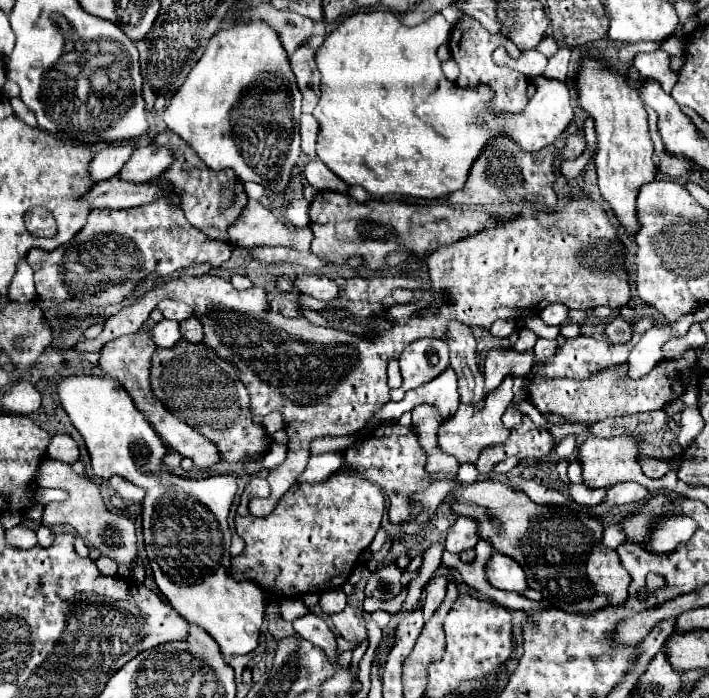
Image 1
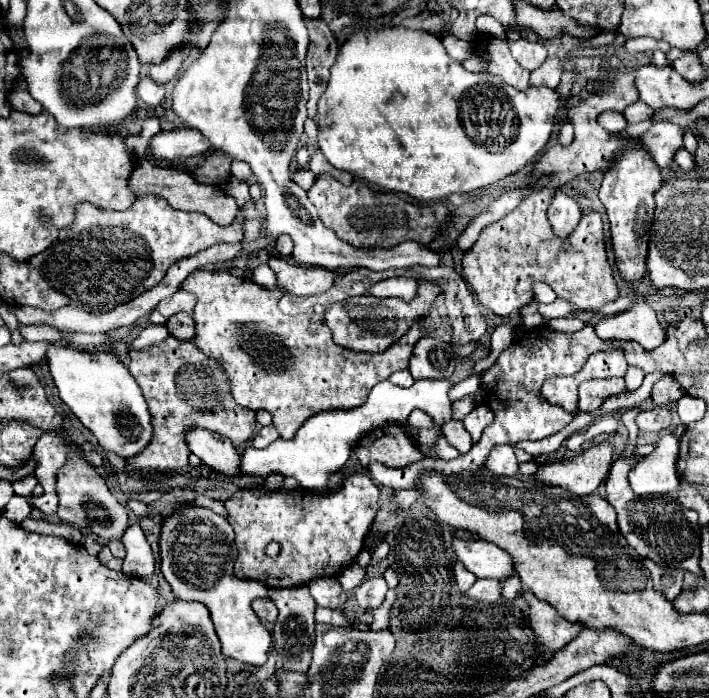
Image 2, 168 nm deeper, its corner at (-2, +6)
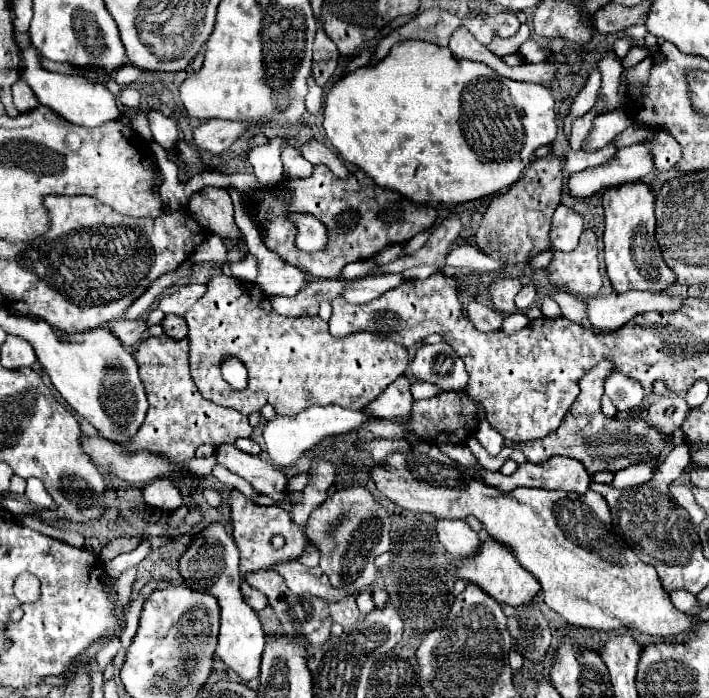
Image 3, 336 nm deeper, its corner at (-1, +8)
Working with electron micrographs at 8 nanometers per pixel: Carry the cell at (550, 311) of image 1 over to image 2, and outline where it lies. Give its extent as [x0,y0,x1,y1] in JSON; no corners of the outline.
[534,284,556,304]

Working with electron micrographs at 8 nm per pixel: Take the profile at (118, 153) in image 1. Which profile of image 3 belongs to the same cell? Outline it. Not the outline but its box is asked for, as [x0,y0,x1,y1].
[149,110,177,150]

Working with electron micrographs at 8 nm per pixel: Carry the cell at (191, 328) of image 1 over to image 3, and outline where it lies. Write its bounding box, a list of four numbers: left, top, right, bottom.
[161,316,187,340]

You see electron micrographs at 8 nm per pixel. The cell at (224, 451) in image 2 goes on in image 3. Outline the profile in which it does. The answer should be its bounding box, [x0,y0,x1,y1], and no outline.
[217,444,289,502]

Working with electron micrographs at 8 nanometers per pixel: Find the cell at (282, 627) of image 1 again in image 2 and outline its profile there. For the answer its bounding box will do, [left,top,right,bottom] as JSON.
[252,600,278,622]

